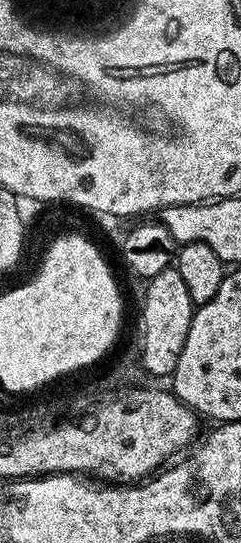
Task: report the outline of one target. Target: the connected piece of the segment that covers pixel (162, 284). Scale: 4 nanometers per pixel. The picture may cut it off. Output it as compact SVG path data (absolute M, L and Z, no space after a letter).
M170 266L159 274L148 277L145 288L145 301L141 304L141 340L139 347L143 349L143 368L150 377L172 377L175 366L179 362L179 354L187 342L187 330L193 321L195 305L191 302L191 294L187 294L187 285L183 278L179 278L179 270L176 266Z

